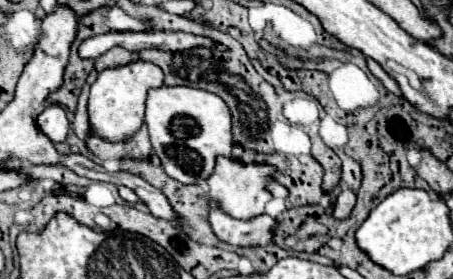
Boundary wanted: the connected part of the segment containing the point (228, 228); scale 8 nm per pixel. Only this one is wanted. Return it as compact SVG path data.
M209 200L209 224L219 240L241 248L273 244L273 230L277 228L277 220L269 214L249 220L229 218L213 200Z

